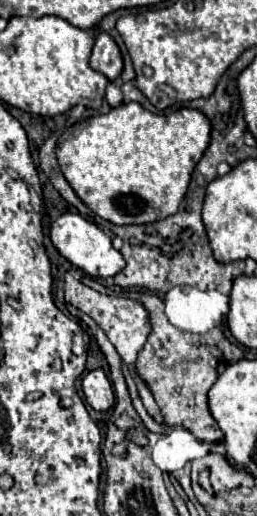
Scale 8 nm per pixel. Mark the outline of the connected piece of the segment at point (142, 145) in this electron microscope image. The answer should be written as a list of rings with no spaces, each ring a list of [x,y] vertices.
[[[126,103],[114,107],[106,115],[88,117],[74,123],[58,139],[56,157],[66,181],[90,211],[114,225],[144,225],[176,213],[190,185],[192,171],[208,147],[208,141],[208,119],[196,109],[184,107],[156,115],[144,109],[140,103]]]

